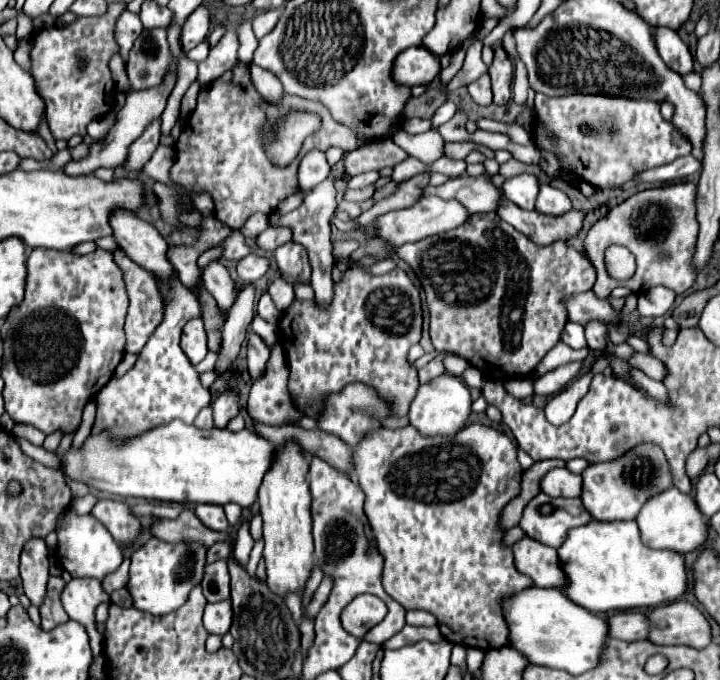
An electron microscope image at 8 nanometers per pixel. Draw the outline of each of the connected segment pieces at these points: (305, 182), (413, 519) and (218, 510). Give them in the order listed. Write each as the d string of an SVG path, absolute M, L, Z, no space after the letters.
M311 150L303 156L299 164L299 186L303 192L309 192L317 184L321 184L329 176L329 162L325 158L325 152Z
M483 424L465 426L465 428L461 428L461 432L457 432L453 436L421 436L413 426L395 428L395 430L377 428L377 430L369 430L367 436L363 436L363 440L359 440L359 444L353 448L351 460L353 460L353 478L357 476L357 482L367 496L365 514L369 518L375 544L379 548L379 552L385 556L385 568L383 568L383 588L385 588L385 592L407 610L419 608L419 610L431 612L439 622L441 634L451 644L475 646L475 648L481 648L481 650L509 646L509 626L505 624L503 602L505 602L505 598L511 598L515 592L523 592L525 588L535 586L525 574L517 572L517 568L513 564L513 548L503 544L505 530L501 526L501 512L513 498L519 496L521 478L523 478L523 468L517 460L517 446L513 446L509 436L505 436L503 432L497 432L495 428L483 426Z
M199 504L199 506L195 508L195 514L197 514L197 518L199 518L207 528L213 528L213 530L217 530L217 532L227 532L227 530L229 530L229 524L227 524L223 506Z

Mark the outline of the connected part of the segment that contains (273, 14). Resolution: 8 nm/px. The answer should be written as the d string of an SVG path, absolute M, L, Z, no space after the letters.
M267 10L267 12L261 12L259 16L253 18L253 32L257 38L263 38L265 34L269 34L275 24L279 20L279 10Z

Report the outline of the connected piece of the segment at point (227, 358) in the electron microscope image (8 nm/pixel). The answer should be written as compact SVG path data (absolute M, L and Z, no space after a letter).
M249 284L249 286L241 288L237 302L233 304L233 308L227 314L227 322L223 326L221 356L215 366L217 372L223 372L227 368L227 364L237 358L253 316L255 316L255 284Z

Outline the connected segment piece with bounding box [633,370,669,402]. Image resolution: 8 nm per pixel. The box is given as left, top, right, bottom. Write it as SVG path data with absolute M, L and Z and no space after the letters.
M633 370L633 376L635 376L635 380L637 380L651 396L655 396L655 398L661 400L661 402L669 402L669 392L667 392L667 388L665 388L663 382L655 382L655 380L647 378L647 374L643 374L641 370Z

